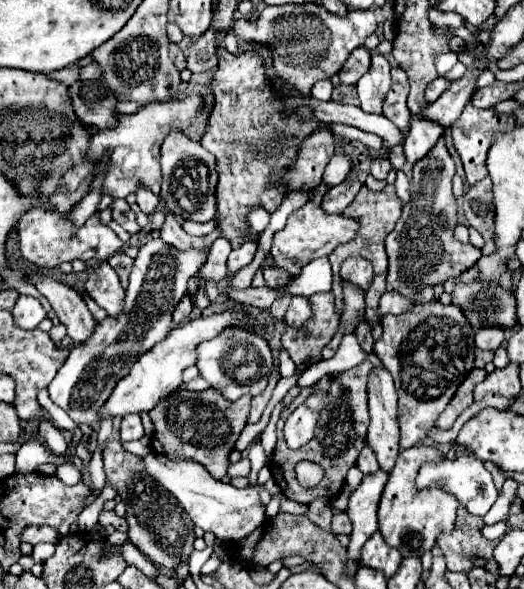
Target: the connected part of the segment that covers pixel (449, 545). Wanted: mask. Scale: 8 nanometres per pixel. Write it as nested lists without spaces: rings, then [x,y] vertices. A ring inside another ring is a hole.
[[[464,506],[458,508],[458,518],[454,530],[450,534],[438,536],[438,546],[442,548],[448,570],[452,572],[468,572],[472,568],[470,558],[482,556],[488,560],[488,570],[496,570],[496,562],[492,560],[492,550],[496,548],[496,540],[490,542],[480,534],[484,526],[482,517],[472,516]]]

